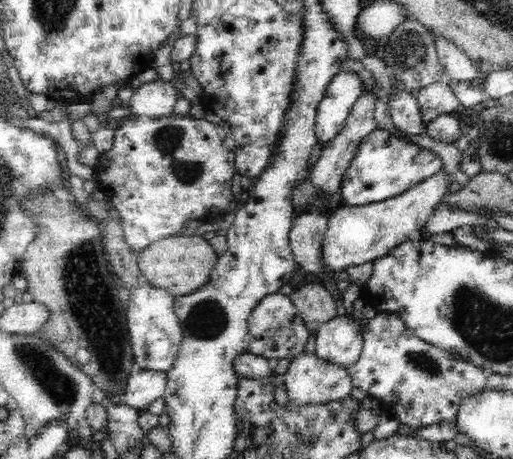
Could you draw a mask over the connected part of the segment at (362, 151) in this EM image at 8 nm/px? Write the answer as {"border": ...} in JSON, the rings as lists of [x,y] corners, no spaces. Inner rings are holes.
{"border":[[[377,127],[361,142],[341,182],[343,201],[350,206],[364,206],[394,198],[414,188],[419,181],[442,169],[440,155],[423,149],[401,137],[395,137],[386,129]]]}

